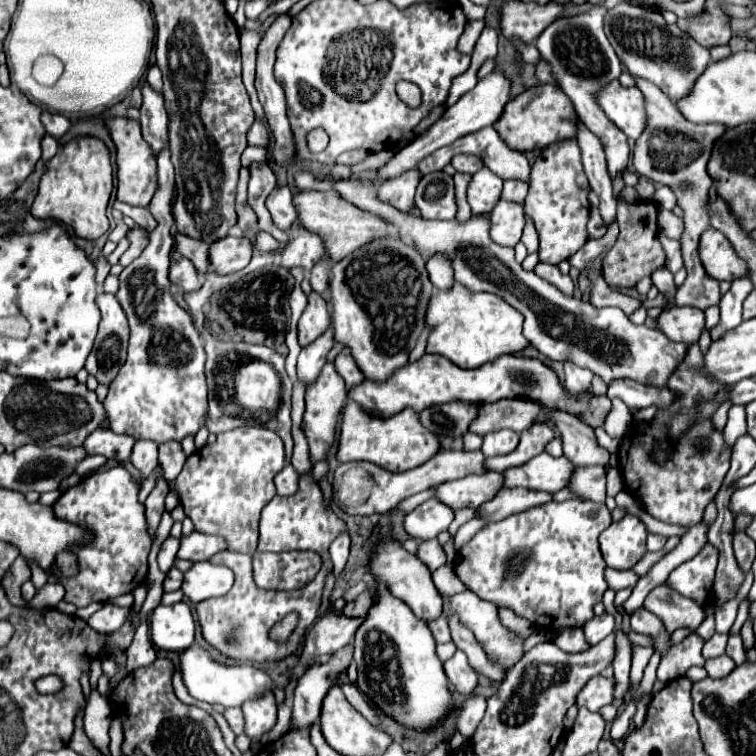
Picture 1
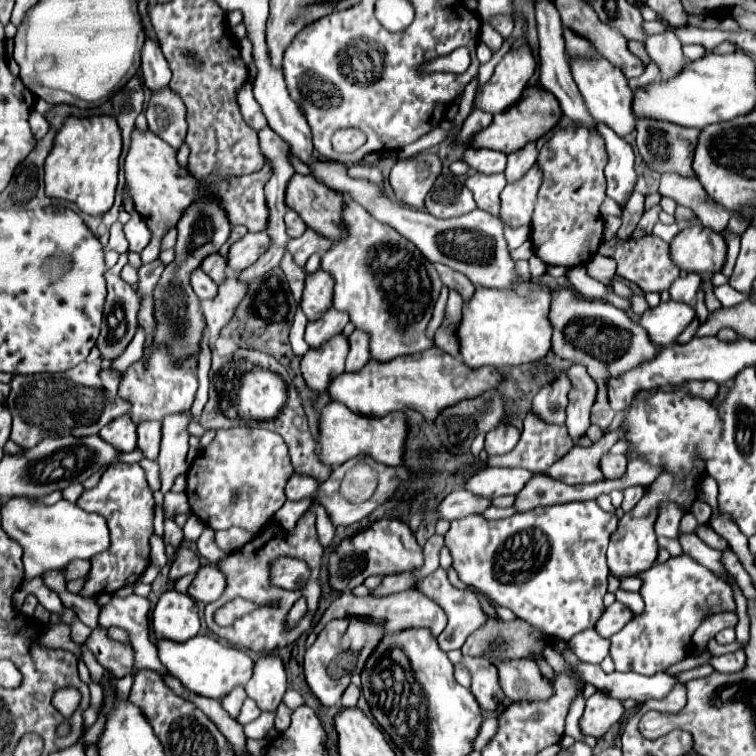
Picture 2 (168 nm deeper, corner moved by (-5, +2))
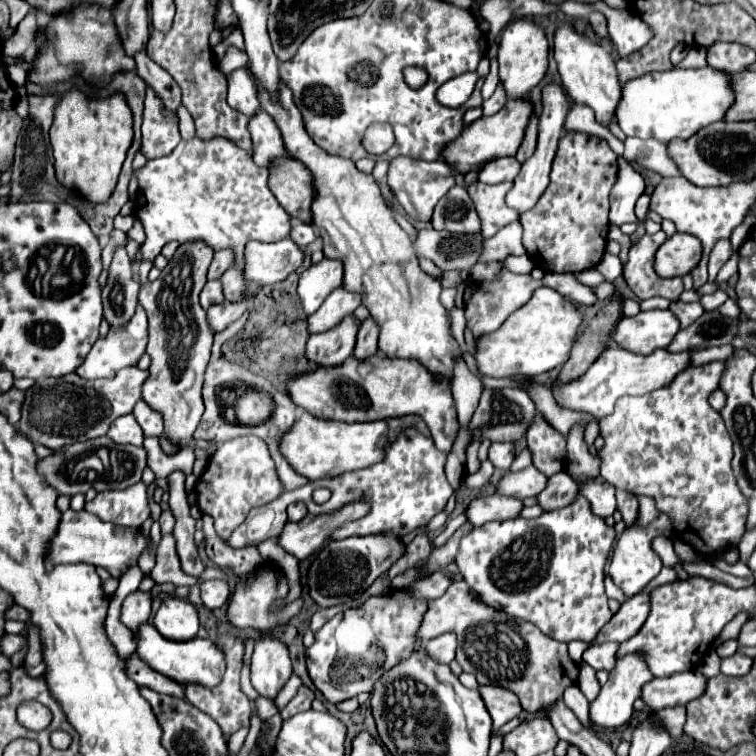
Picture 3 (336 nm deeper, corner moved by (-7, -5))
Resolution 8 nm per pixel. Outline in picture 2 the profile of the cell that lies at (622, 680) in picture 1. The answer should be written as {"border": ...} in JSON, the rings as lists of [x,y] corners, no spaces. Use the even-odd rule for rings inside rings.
{"border":[[[689,555],[671,557],[665,563],[655,563],[651,571],[643,571],[643,575],[637,577],[643,581],[639,591],[647,607],[643,615],[651,615],[651,619],[643,619],[643,615],[639,619],[631,619],[631,623],[627,623],[609,639],[611,657],[617,671],[635,671],[641,675],[655,675],[665,671],[669,665],[687,657],[685,645],[691,641],[691,635],[707,613],[735,611],[731,587]]]}

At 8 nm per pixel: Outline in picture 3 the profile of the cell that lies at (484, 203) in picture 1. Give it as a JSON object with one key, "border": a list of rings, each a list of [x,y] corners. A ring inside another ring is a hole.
{"border":[[[475,182],[467,190],[475,202],[477,214],[481,218],[483,226],[483,238],[495,236],[503,226],[517,222],[519,214],[513,212],[505,204],[505,194],[511,190],[513,182],[501,182],[501,184],[483,184]]]}

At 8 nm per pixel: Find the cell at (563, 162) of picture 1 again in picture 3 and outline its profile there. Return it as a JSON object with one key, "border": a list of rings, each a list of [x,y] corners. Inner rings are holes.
{"border":[[[567,132],[561,136],[547,190],[539,198],[537,206],[533,206],[533,210],[521,214],[523,244],[535,266],[539,266],[545,272],[581,272],[595,268],[601,262],[609,232],[607,220],[609,190],[613,188],[615,178],[617,178],[617,154],[609,148],[607,140],[581,132]]]}

